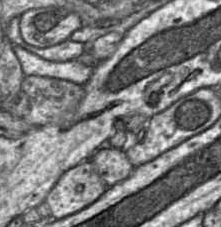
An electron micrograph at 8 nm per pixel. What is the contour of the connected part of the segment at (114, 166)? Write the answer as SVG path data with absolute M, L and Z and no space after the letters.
M111 147L99 148L92 156L92 163L108 188L128 178L135 168L124 149Z

